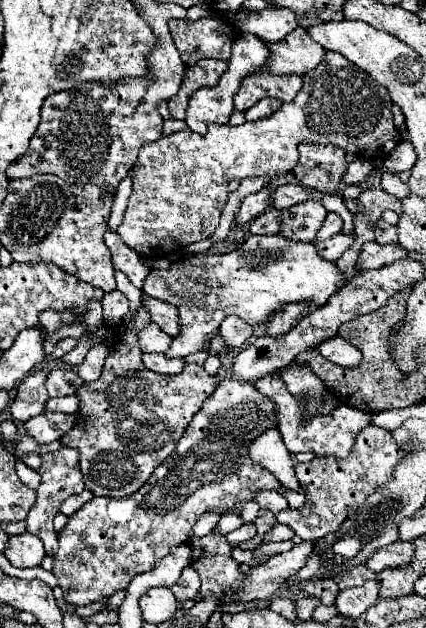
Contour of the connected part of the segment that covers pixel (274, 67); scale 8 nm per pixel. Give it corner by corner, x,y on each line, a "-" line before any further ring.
295,28
287,36
287,40
267,46
271,50
271,56
261,68
267,68
273,74
307,74
325,56
325,50
319,48
319,44
311,40
307,30
303,28

